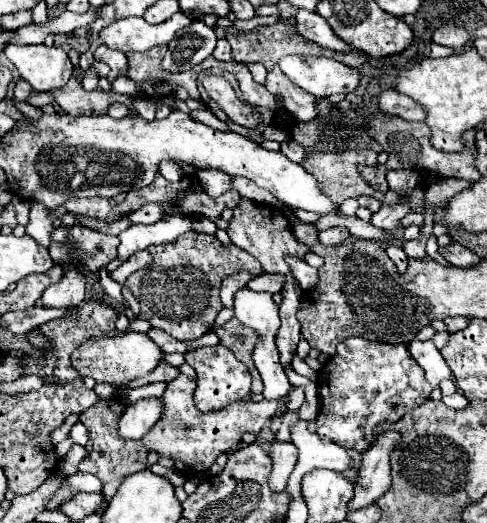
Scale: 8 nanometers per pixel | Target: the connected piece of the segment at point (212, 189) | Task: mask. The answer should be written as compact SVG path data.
M200 169L200 173L196 173L202 187L206 189L208 195L212 197L218 197L222 193L226 193L228 189L232 189L230 185L230 175L224 173L224 171L218 171L218 169Z

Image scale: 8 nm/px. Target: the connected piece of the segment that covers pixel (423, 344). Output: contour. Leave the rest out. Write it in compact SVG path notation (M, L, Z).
M414 339L408 345L408 351L410 351L412 359L426 371L426 379L430 381L432 387L438 387L438 383L442 379L448 379L452 375L450 367L446 365L444 357L440 355L440 351L436 349L436 345L432 341Z

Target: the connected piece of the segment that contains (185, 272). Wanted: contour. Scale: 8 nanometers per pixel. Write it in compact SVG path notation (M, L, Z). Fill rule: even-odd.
M196 231L186 233L184 241L150 247L150 253L154 255L154 263L148 265L150 269L140 269L132 273L126 285L140 301L142 309L138 317L148 319L152 327L162 329L180 341L198 339L212 329L216 315L222 311L220 287L224 277L236 271L248 271L254 277L262 275L260 263L252 255L244 253L234 245L232 249L224 251L222 243L216 237ZM186 291L194 291L194 293L186 293Z

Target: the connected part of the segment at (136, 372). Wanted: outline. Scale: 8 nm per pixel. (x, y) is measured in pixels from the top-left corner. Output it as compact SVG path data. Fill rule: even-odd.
M124 333L106 339L88 339L72 353L72 365L82 377L92 377L96 381L106 381L118 389L126 387L130 381L148 375L160 361L160 347L146 333Z

